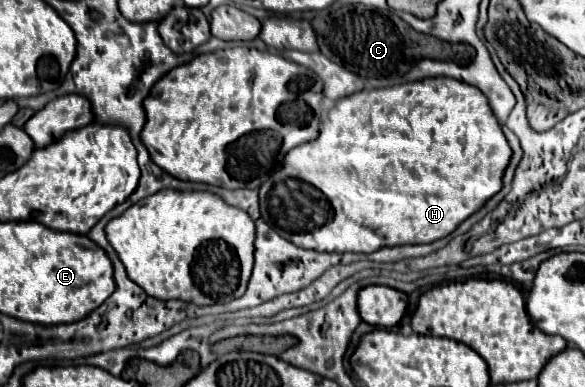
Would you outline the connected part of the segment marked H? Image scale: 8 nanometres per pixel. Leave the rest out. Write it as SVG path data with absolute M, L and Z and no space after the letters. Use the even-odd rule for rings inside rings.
M425 78L421 82L407 82L389 88L375 88L375 90L361 90L345 100L339 100L333 110L329 110L321 134L317 140L309 144L301 144L285 156L285 164L277 170L259 190L259 204L263 220L279 232L285 240L319 252L375 252L383 246L403 246L403 244L429 244L439 238L449 236L463 220L475 214L491 196L495 196L503 188L503 174L509 166L513 150L489 106L487 96L481 94L479 88L469 86L465 82L457 82L453 78ZM309 184L321 190L323 194L309 194Z

